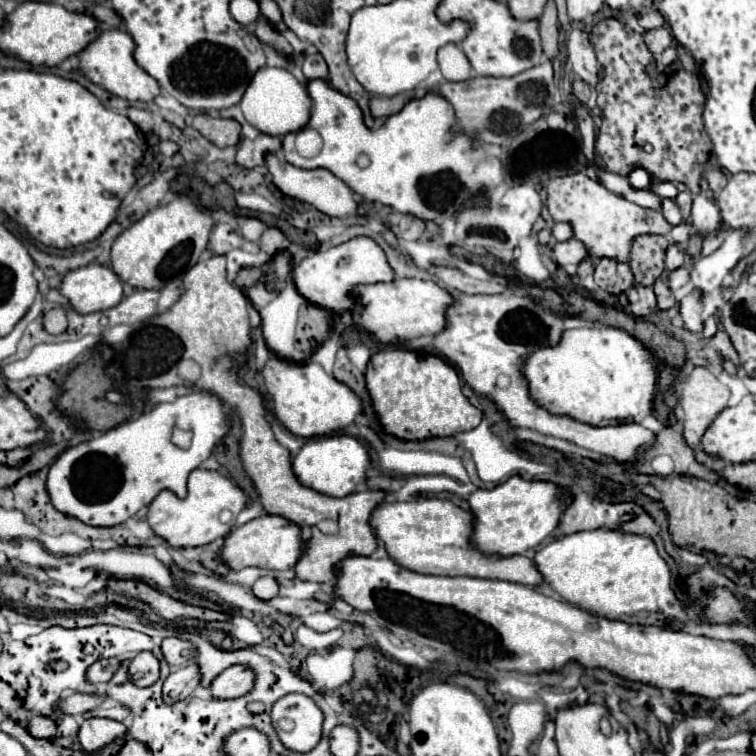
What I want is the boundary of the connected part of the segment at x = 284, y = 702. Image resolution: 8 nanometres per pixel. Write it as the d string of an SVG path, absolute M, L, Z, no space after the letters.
M288 693L272 707L272 725L280 741L298 753L312 751L320 743L322 723L322 709L302 693Z

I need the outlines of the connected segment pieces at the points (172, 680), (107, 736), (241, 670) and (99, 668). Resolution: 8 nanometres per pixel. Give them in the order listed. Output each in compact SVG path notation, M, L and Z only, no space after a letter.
M190 663L178 671L172 671L170 677L164 681L162 687L162 695L166 703L176 703L186 699L188 695L194 693L194 689L200 685L200 677L198 675L198 665Z
M84 719L78 731L78 741L86 753L94 753L102 749L106 743L110 743L116 737L122 737L126 733L126 727L112 719Z
M232 665L212 681L212 695L216 699L234 699L250 693L254 687L254 673L248 667Z
M100 659L98 663L94 663L94 665L88 667L86 679L88 679L90 683L104 683L104 681L110 681L118 667L120 667L120 661L118 661L118 659Z

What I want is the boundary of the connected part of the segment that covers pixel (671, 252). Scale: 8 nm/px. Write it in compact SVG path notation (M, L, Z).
M672 243L668 249L666 249L666 269L672 271L676 267L682 267L684 263L684 245L682 243Z

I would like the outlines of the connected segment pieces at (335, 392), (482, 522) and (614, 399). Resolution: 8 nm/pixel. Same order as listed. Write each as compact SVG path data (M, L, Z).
M314 352L306 363L288 363L272 355L264 367L264 379L268 395L274 403L276 417L286 425L286 429L298 437L312 439L322 435L332 435L352 425L362 413L360 397L342 381L328 375L322 365L312 361Z
M512 475L492 489L476 489L468 501L474 513L472 543L482 553L510 557L522 555L554 535L562 511L566 511L566 503L570 503L570 493L552 481L526 481L520 475Z
M616 327L570 329L556 347L540 349L524 363L534 401L550 413L568 415L596 427L640 423L652 415L662 363L630 333Z

